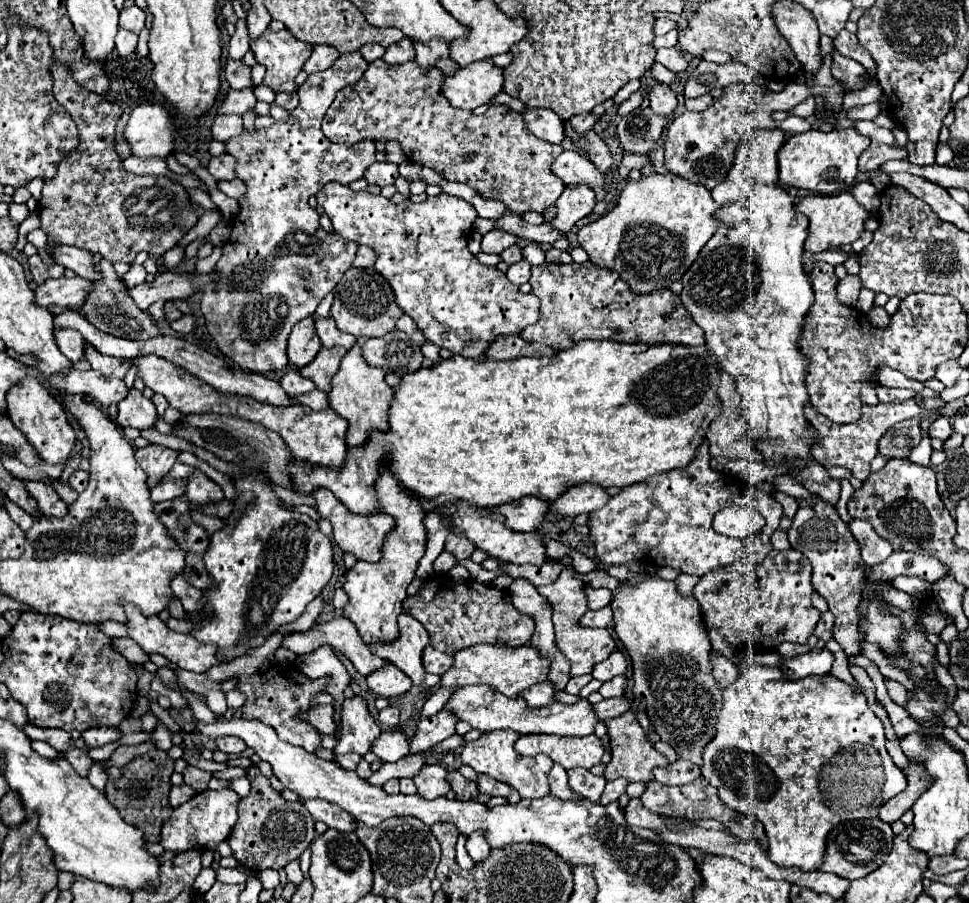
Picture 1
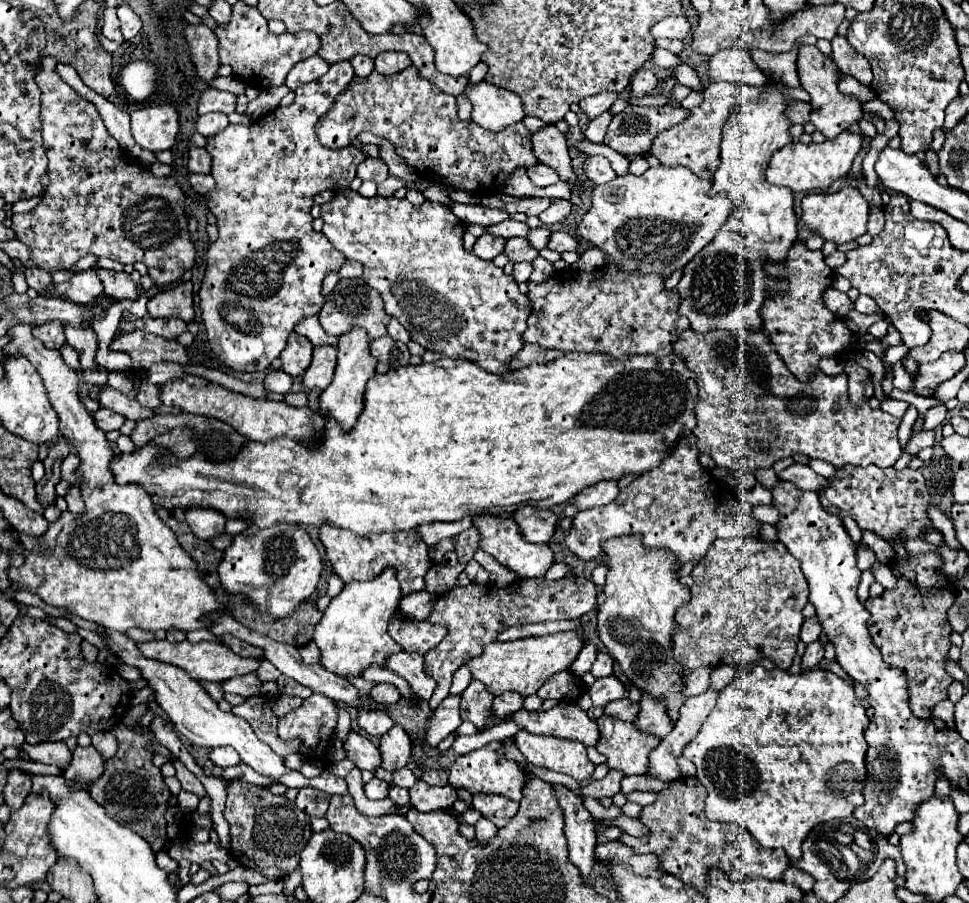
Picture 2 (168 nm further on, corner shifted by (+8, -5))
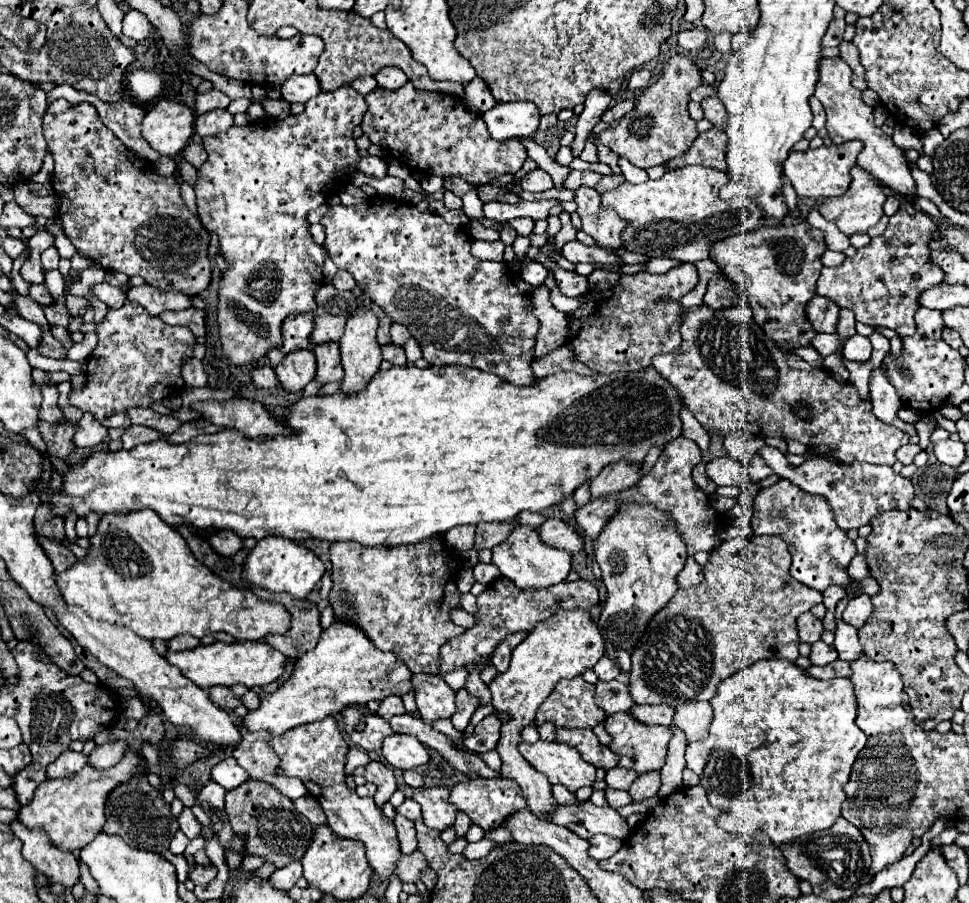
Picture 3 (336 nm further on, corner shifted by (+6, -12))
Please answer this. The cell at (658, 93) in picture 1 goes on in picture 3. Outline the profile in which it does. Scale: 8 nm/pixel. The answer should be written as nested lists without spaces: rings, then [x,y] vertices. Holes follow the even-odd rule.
[[[636,68],[636,70],[630,74],[630,82],[628,82],[628,88],[630,88],[630,90],[640,92],[640,90],[644,90],[648,84],[650,84],[650,72],[648,72],[646,68]]]

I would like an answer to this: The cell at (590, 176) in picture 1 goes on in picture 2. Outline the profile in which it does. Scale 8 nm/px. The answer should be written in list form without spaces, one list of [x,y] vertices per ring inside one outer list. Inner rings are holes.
[[[536,165],[534,169],[528,169],[528,177],[532,179],[534,185],[540,185],[540,187],[546,187],[546,185],[554,185],[560,181],[558,173],[554,169],[550,169],[548,165]]]

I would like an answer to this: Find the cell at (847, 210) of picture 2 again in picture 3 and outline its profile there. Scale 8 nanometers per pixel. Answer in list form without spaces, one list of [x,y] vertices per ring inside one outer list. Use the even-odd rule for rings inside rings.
[[[854,166],[852,168],[852,188],[848,188],[848,192],[840,198],[824,200],[818,210],[826,220],[834,222],[840,228],[840,232],[850,236],[850,234],[856,234],[856,232],[866,232],[868,228],[878,224],[878,220],[884,216],[884,210],[882,210],[884,200],[886,200],[886,194],[884,194],[882,184],[870,172],[866,172],[864,168]]]

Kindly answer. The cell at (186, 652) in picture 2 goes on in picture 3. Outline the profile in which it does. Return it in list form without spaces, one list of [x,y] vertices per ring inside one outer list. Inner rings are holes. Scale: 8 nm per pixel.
[[[238,640],[232,644],[216,642],[212,646],[200,646],[192,652],[168,652],[166,660],[180,668],[180,672],[190,678],[196,686],[202,690],[208,690],[212,686],[234,686],[244,684],[248,688],[254,686],[266,686],[286,676],[286,664],[290,658],[278,652],[274,646],[270,646],[264,640],[252,642],[252,640]]]

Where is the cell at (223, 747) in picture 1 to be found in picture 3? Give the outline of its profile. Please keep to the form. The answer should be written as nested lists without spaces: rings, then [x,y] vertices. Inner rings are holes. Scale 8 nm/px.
[[[228,756],[226,760],[218,762],[214,768],[212,768],[212,780],[218,782],[224,790],[234,790],[238,788],[240,784],[244,784],[248,780],[248,772],[244,768],[238,766],[238,762]]]

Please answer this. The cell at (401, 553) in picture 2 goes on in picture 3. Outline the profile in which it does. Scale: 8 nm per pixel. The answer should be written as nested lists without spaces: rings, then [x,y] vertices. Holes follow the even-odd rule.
[[[432,536],[424,542],[418,542],[418,544],[404,544],[404,546],[396,546],[396,548],[368,548],[368,546],[362,546],[362,544],[356,544],[356,542],[336,542],[330,546],[330,560],[332,560],[332,590],[330,590],[330,596],[328,596],[328,602],[330,602],[330,608],[334,610],[334,618],[340,620],[340,622],[350,622],[350,624],[356,624],[370,640],[372,644],[382,650],[382,652],[394,652],[408,668],[412,674],[438,674],[440,672],[440,648],[442,644],[446,644],[452,636],[460,636],[464,632],[464,628],[456,626],[452,620],[450,620],[450,612],[454,608],[460,608],[460,590],[456,586],[456,572],[448,566],[448,558],[452,558],[452,550],[448,548],[444,536]]]

